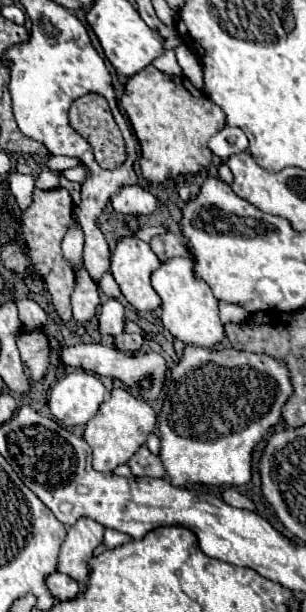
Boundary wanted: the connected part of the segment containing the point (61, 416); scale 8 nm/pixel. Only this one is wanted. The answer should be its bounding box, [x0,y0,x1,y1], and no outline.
[49,370,105,426]

